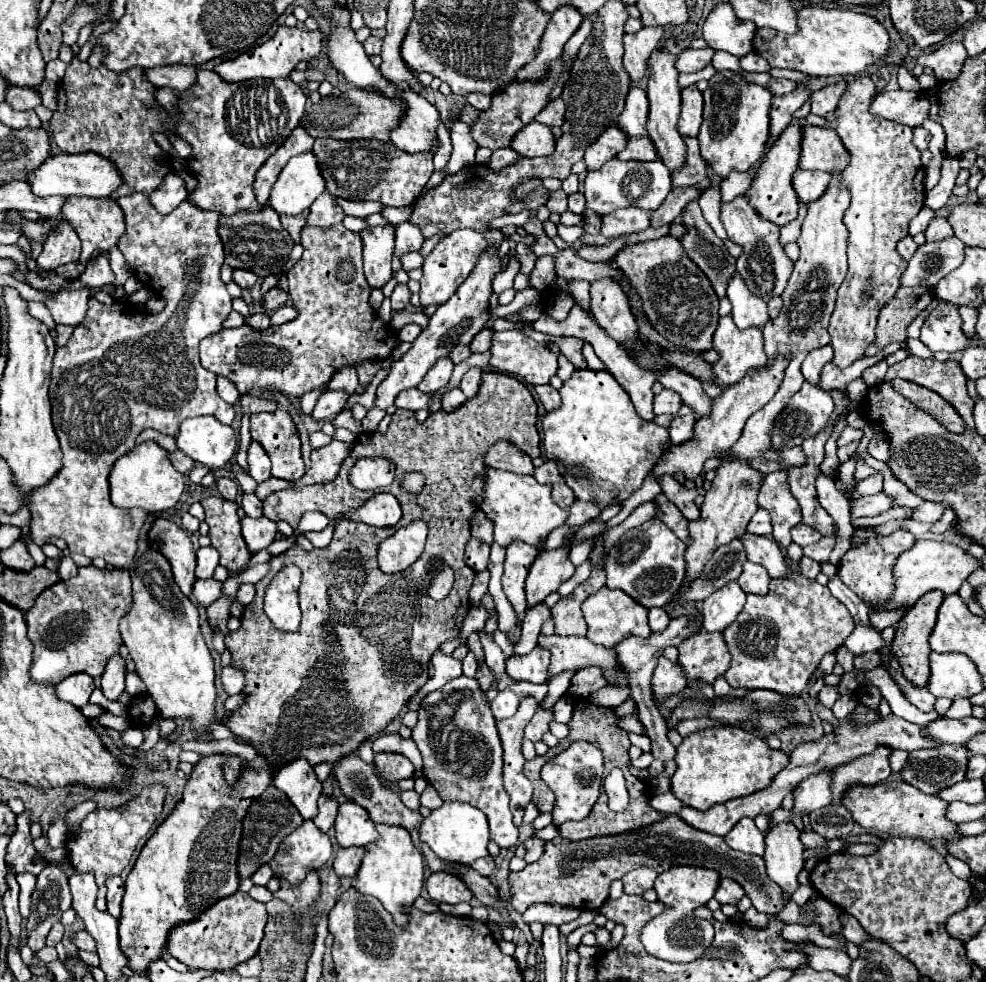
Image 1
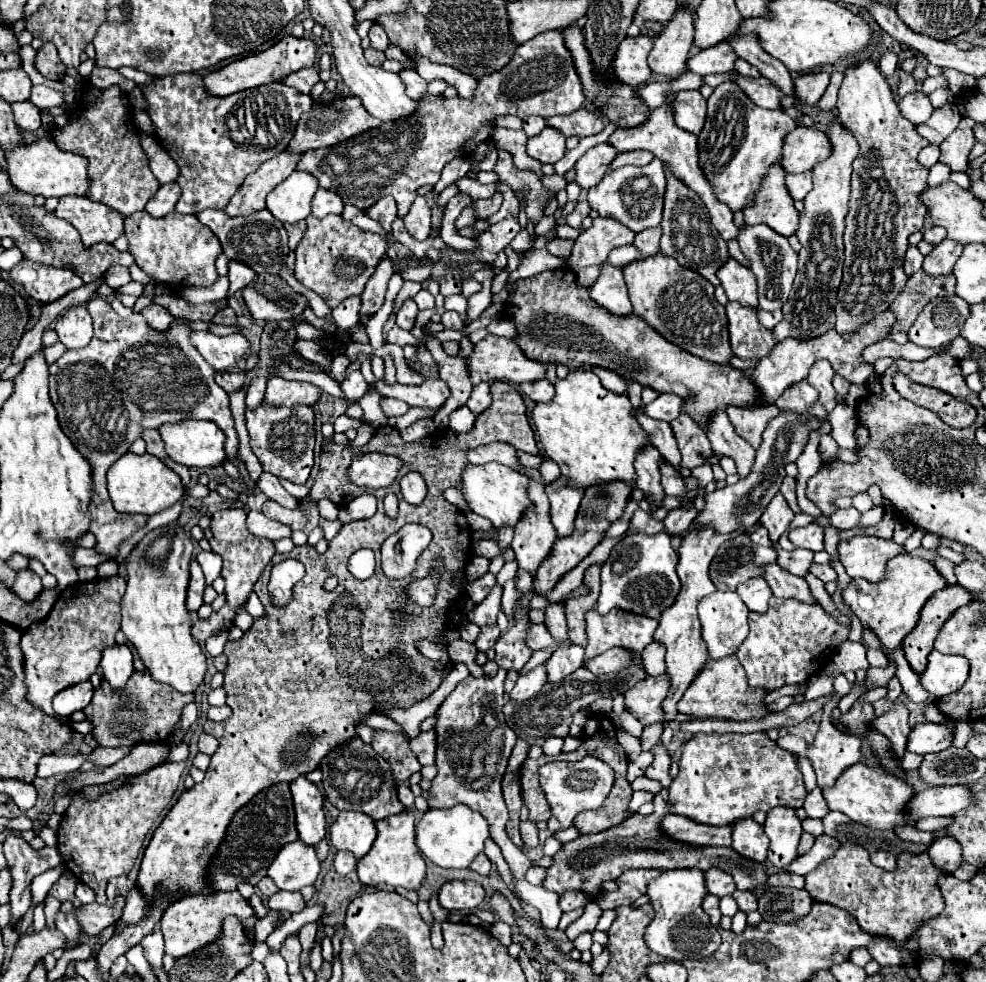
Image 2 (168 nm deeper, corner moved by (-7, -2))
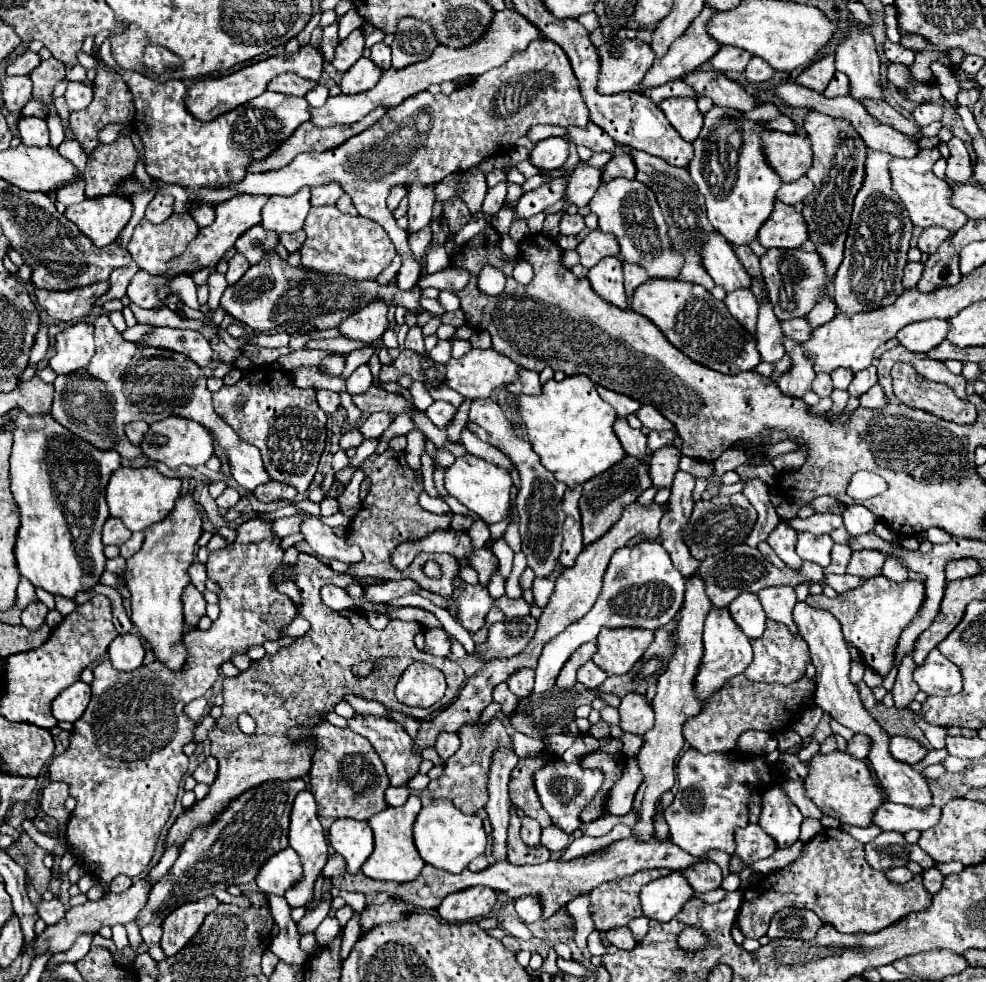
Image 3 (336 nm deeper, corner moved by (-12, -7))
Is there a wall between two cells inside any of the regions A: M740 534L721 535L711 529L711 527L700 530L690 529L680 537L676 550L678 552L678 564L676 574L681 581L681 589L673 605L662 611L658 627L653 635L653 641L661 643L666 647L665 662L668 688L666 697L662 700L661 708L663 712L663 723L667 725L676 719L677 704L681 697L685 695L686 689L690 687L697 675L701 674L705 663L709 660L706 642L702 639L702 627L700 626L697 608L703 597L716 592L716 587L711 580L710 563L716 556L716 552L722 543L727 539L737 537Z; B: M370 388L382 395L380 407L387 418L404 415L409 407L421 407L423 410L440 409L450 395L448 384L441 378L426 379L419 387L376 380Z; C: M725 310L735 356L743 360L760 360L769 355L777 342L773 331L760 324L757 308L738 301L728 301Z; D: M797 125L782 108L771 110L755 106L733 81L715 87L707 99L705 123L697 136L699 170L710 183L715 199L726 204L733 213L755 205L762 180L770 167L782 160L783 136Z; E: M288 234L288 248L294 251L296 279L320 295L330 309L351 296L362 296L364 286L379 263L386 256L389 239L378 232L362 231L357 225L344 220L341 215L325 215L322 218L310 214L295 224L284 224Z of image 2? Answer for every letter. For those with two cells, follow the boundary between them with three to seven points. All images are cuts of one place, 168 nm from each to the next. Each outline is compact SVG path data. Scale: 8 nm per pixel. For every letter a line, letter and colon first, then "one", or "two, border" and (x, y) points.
A: one
B: two, border (383, 398), (398, 398), (409, 406)
C: one
D: one
E: two, border (305, 220), (305, 231), (294, 250)

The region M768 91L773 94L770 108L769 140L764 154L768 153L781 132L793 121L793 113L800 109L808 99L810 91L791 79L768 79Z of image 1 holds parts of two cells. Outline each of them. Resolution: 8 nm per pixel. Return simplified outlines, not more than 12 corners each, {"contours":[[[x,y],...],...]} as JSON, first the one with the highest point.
{"contours":[[[768,79],[774,96],[792,93],[800,84],[791,79]],[[804,85],[792,93],[772,96],[768,153],[781,132],[793,121],[793,113],[808,99]]]}

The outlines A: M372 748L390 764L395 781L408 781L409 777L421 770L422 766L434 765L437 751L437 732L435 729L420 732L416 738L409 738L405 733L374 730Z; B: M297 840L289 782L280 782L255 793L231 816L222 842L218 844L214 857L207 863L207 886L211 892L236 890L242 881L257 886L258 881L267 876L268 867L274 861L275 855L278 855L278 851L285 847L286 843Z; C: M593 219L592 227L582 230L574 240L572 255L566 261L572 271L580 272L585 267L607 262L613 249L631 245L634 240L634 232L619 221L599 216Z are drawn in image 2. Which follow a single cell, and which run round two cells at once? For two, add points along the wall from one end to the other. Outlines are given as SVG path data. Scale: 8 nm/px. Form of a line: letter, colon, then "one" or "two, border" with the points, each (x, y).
A: two, border (410, 738), (409, 747), (422, 765)
B: one
C: one

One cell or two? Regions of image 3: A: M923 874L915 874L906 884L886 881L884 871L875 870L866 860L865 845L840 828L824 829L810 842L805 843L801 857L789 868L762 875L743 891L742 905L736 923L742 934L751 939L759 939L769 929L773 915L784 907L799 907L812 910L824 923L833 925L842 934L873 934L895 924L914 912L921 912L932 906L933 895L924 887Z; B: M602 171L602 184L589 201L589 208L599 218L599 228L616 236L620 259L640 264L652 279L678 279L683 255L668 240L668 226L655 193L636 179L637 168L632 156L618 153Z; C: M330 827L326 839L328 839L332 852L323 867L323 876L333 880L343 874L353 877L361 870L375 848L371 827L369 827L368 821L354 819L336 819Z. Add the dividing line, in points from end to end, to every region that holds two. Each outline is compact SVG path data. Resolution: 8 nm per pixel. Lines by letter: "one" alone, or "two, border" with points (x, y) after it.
A: one
B: two, border (635, 179), (619, 176), (602, 183)
C: two, border (332, 852), (338, 853), (345, 860), (345, 872), (347, 875)

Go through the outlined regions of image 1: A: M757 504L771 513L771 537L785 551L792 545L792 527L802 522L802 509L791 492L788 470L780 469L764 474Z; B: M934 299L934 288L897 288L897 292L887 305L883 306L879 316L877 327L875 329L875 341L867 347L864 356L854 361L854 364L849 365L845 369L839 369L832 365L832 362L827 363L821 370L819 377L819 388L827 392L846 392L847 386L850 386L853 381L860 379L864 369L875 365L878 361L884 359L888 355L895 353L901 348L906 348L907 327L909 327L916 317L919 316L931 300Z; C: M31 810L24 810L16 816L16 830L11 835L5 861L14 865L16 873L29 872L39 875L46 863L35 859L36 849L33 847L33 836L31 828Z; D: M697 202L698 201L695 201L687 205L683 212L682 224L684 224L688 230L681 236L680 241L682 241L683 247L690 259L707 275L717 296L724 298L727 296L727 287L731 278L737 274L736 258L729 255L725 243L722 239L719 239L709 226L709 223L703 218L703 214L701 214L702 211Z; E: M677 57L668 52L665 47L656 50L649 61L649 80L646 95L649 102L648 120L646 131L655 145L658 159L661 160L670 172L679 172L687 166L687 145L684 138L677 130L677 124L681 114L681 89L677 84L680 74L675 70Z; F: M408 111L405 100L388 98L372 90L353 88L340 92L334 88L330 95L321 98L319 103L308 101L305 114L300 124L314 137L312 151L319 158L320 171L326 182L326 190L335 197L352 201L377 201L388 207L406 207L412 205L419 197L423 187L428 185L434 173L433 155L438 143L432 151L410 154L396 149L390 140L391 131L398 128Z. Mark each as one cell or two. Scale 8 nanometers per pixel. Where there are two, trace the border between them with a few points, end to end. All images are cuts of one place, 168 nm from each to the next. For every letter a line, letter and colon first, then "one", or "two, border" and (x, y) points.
A: one
B: two, border (904, 342), (889, 343), (876, 354), (864, 356)
C: one
D: one
E: one
F: two, border (314, 139), (318, 137), (332, 137), (340, 139), (390, 140)

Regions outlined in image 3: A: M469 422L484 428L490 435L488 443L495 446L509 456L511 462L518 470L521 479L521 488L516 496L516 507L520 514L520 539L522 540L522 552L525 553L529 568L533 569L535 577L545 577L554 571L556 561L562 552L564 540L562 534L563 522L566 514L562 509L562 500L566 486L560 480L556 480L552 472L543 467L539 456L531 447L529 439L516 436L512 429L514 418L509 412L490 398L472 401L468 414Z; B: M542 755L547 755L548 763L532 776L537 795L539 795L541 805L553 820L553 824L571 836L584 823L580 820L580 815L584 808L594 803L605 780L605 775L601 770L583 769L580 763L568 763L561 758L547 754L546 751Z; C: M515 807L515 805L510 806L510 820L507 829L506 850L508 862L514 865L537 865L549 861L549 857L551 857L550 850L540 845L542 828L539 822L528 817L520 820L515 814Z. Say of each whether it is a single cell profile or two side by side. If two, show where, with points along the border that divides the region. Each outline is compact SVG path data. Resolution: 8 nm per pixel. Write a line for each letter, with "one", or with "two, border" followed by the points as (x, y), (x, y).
A: one
B: one
C: two, border (522, 820), (519, 826), (520, 837), (528, 845), (539, 845)

